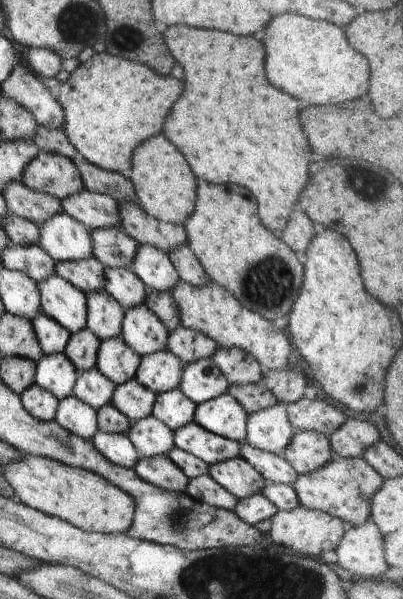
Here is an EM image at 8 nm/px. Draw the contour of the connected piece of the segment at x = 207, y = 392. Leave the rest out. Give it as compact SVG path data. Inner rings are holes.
M208 357L184 366L179 387L198 406L226 393L229 385L228 379Z

